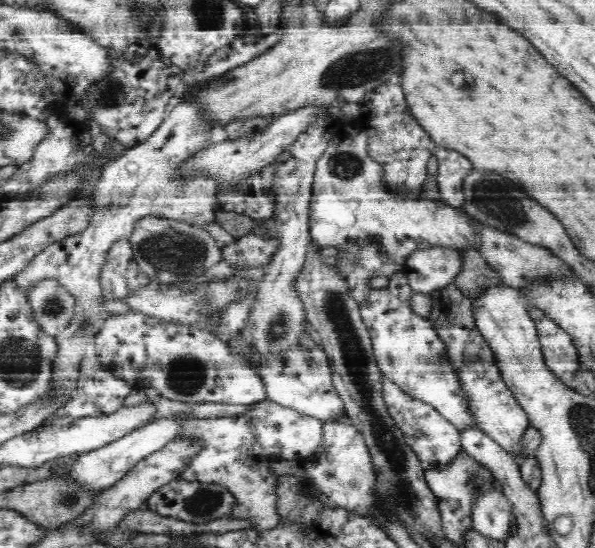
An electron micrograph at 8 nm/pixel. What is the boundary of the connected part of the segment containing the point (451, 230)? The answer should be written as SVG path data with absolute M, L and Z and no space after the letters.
M357 129L331 141L316 164L310 203L310 234L323 247L374 246L402 269L418 250L451 248L477 252L483 248L483 224L465 211L431 199L424 191L399 191L385 179L385 165L369 155L369 138Z

